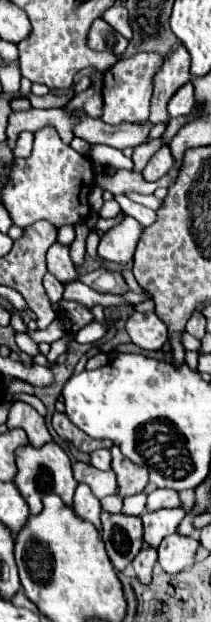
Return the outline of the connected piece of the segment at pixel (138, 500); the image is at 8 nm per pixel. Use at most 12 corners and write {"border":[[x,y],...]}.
{"border":[[147,492],[123,500],[121,512],[141,516],[145,512]]}

